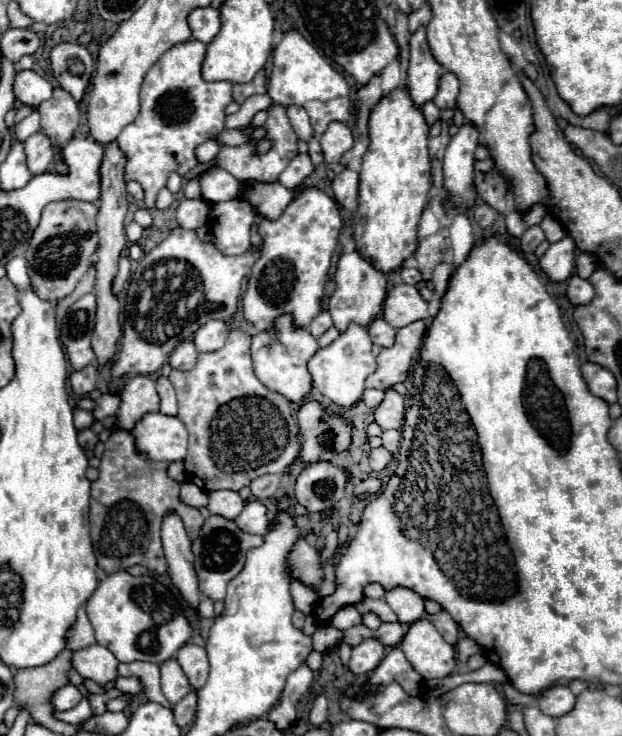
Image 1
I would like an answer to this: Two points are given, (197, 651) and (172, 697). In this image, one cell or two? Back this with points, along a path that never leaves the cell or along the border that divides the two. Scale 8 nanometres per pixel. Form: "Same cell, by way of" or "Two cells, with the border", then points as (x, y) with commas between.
Two cells, with the border (175, 657), (177, 658), (177, 661), (181, 664), (181, 667), (183, 668), (185, 675), (187, 675), (189, 683), (193, 686), (194, 690)

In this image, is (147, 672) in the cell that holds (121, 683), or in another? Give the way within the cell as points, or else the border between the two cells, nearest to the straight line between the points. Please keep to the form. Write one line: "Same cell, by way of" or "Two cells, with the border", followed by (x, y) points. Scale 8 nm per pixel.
Two cells, with the border (118, 676), (137, 678), (141, 682), (143, 689)

